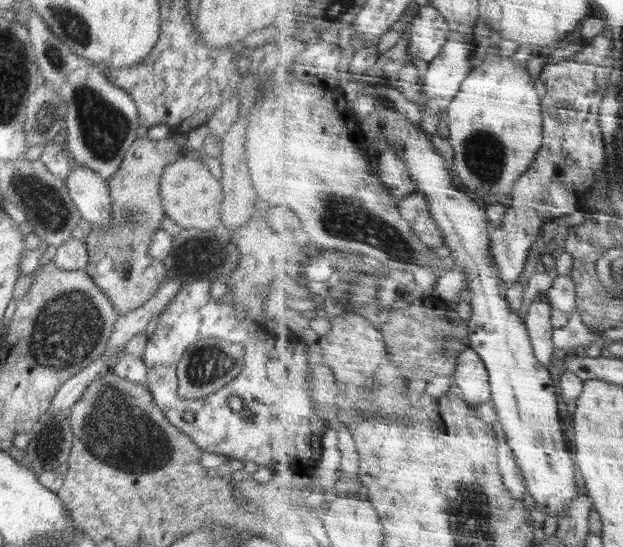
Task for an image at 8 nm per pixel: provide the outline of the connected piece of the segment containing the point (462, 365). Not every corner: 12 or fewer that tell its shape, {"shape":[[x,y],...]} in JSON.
{"shape":[[472,347],[459,354],[456,384],[472,404],[493,401],[490,371]]}

